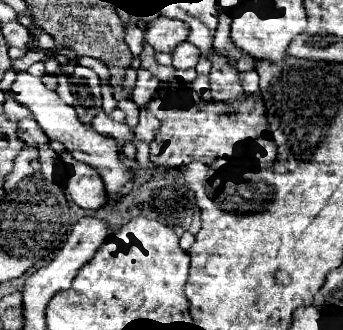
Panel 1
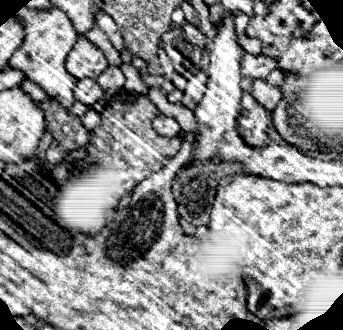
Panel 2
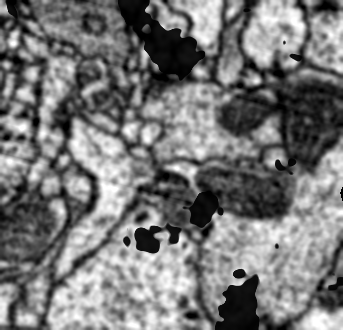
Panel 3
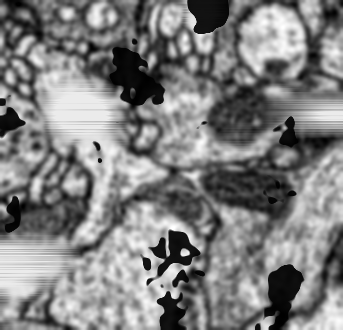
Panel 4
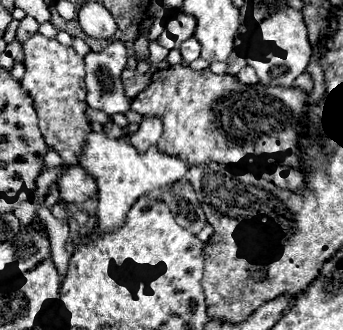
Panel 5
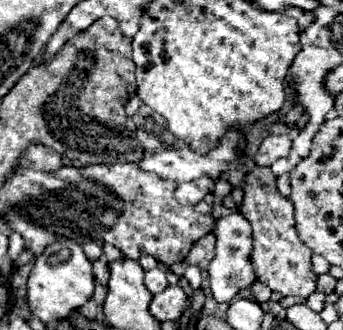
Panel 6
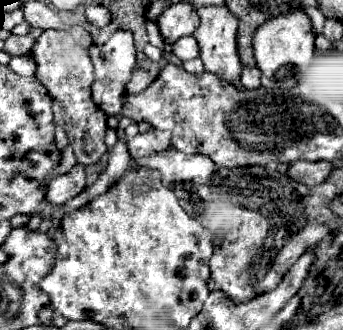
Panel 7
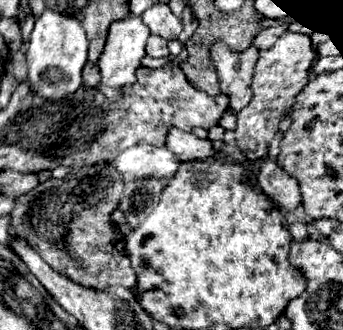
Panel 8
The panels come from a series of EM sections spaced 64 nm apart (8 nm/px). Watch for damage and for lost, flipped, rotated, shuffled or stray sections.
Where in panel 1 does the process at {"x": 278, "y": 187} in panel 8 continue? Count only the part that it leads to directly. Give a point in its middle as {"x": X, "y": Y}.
{"x": 86, "y": 189}

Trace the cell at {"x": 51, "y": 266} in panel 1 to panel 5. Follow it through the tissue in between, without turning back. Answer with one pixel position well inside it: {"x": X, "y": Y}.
{"x": 121, "y": 173}

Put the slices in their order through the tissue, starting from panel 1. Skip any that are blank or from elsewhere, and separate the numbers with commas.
1, 2, 3, 4, 5, 6, 7, 8

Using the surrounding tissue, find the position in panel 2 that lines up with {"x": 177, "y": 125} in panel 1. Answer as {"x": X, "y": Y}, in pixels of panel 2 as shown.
{"x": 140, "y": 138}

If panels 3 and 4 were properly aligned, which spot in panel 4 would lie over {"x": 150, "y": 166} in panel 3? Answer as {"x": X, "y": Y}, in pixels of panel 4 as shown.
{"x": 147, "y": 167}

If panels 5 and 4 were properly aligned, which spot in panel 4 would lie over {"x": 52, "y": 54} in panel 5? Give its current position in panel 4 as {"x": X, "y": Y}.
{"x": 54, "y": 60}

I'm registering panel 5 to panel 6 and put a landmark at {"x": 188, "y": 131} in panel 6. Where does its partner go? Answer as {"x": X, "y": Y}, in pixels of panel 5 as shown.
{"x": 159, "y": 207}

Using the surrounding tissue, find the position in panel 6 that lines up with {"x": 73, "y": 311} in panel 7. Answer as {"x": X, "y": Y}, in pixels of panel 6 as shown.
{"x": 272, "y": 21}

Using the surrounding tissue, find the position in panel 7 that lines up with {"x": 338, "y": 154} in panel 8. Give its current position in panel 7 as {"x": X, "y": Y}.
{"x": 7, "y": 156}

